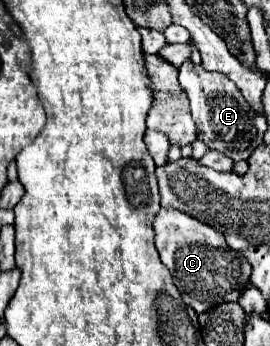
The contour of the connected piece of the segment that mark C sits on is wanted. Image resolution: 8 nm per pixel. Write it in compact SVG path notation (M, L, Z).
M160 208L154 218L154 232L162 262L172 272L174 282L182 292L182 300L194 308L196 314L202 314L220 302L236 302L240 298L244 286L250 280L252 266L248 266L240 252L232 252L228 248L220 232L176 208Z

